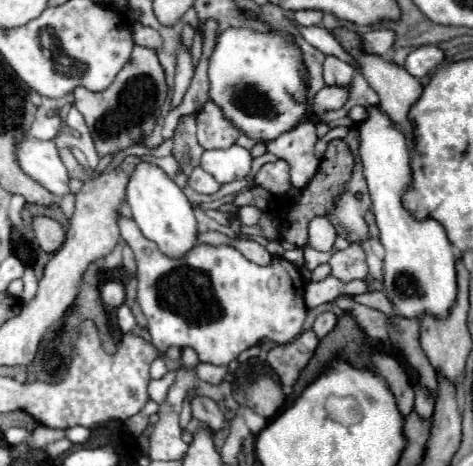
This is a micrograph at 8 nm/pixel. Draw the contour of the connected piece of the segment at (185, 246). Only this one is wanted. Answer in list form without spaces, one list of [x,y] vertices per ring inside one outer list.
[[[140,162],[130,176],[126,202],[132,208],[132,218],[138,224],[140,232],[152,240],[158,250],[170,258],[184,258],[198,244],[198,222],[194,218],[194,208],[184,196],[184,192],[166,176],[158,166]]]

